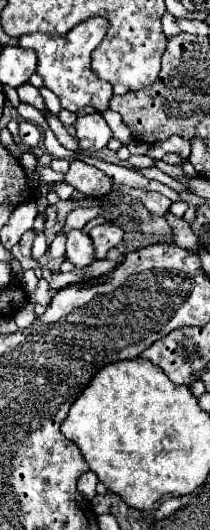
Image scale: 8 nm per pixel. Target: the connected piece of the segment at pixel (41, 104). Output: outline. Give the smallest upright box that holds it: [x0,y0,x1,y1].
[17,83,47,115]

